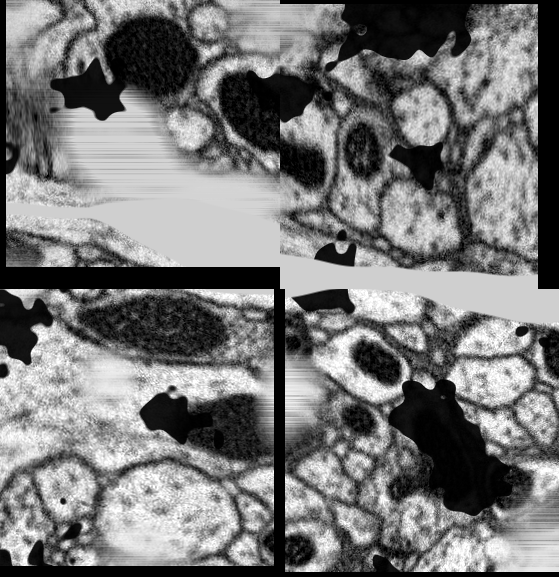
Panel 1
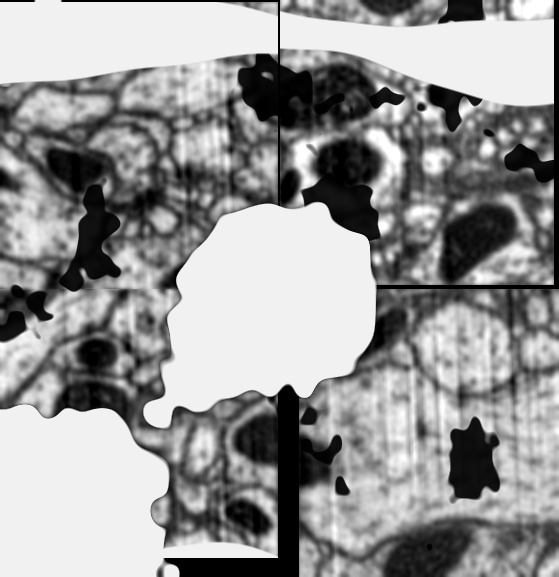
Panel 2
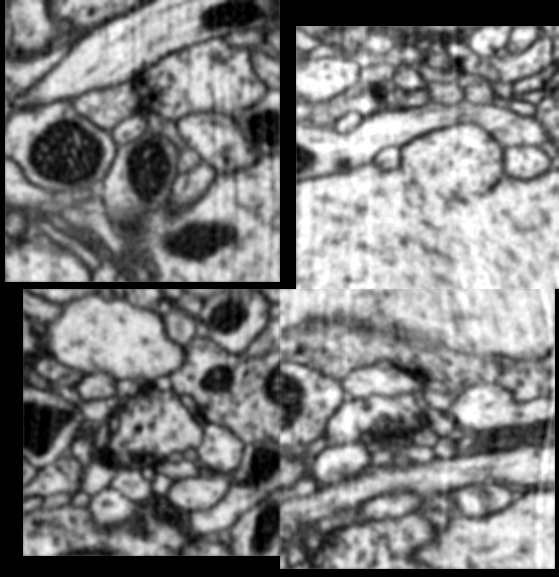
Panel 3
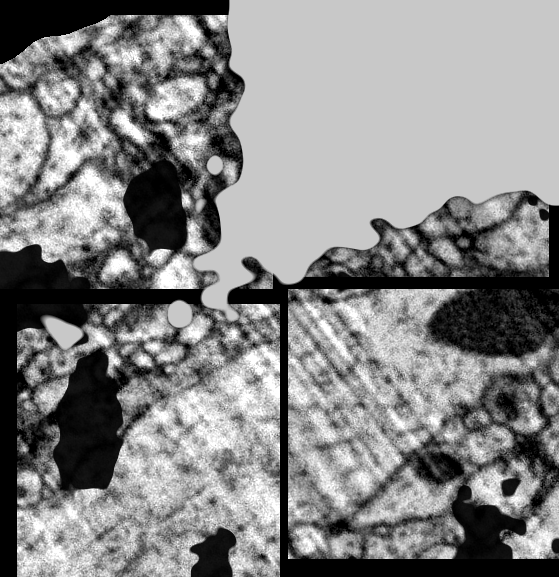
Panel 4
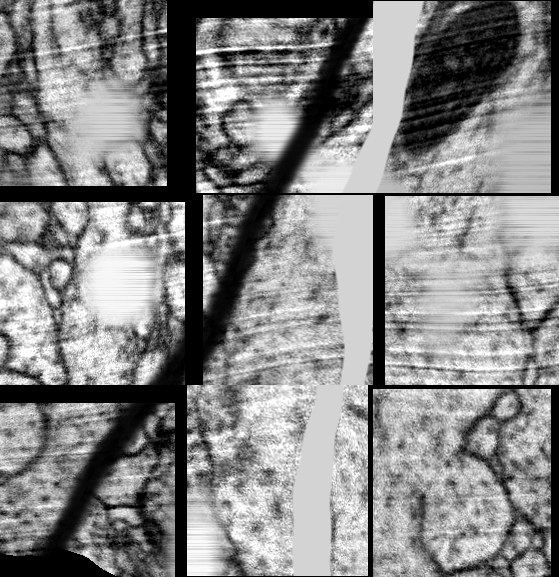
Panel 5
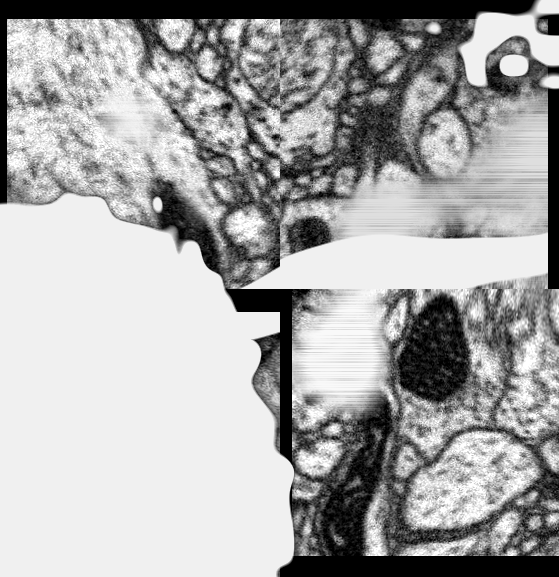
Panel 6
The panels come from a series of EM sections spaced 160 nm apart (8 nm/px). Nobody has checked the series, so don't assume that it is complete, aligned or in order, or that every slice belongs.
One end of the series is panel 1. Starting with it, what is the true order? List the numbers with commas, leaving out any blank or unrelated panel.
1, 2, 3, 4, 5, 6

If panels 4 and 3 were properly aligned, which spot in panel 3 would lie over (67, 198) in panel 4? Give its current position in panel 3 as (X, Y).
(383, 557)

